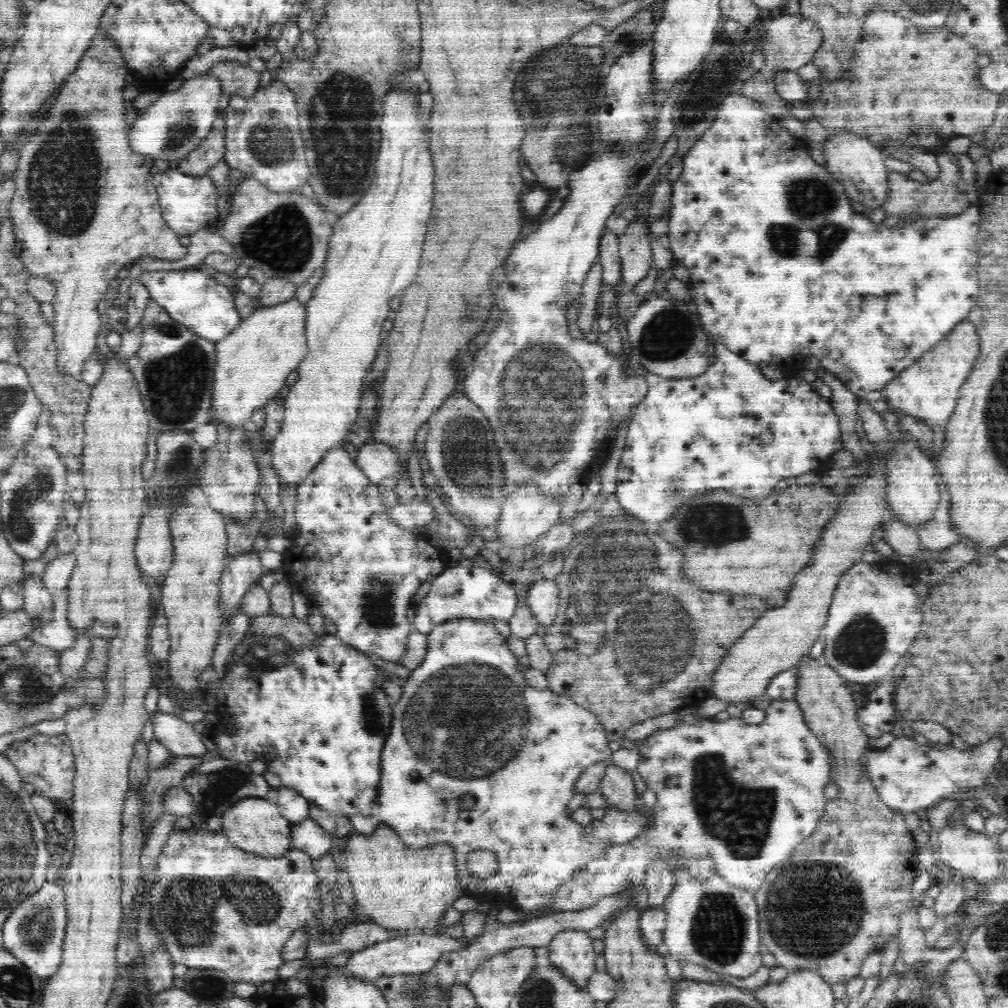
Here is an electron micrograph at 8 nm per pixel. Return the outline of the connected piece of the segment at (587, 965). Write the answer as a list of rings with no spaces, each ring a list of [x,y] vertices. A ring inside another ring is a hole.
[[[564,929],[547,944],[549,964],[581,990],[587,988],[590,977],[596,972],[594,960],[597,954],[592,941],[588,931]]]

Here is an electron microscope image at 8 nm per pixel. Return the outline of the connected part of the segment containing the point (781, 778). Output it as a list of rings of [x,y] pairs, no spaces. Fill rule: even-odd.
[[[796,699],[774,700],[765,713],[766,719],[761,724],[744,724],[741,718],[730,718],[725,722],[714,718],[701,719],[694,724],[660,730],[640,740],[637,770],[647,788],[656,794],[653,827],[648,826],[630,841],[602,849],[600,856],[590,862],[581,874],[556,888],[554,902],[546,908],[525,914],[522,907],[501,906],[498,921],[510,926],[544,916],[544,911],[550,914],[594,906],[604,896],[620,893],[630,885],[642,883],[648,867],[658,862],[658,859],[669,860],[668,856],[683,861],[711,858],[716,865],[716,872],[728,883],[758,891],[768,872],[776,870],[783,860],[790,858],[794,848],[819,827],[827,804],[823,788],[825,784],[832,783],[834,774],[832,751],[817,734],[808,729]]]

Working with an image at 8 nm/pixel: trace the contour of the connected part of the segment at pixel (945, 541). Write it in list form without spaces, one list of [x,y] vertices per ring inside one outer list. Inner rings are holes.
[[[932,518],[917,526],[916,529],[922,550],[934,552],[934,550],[947,549],[960,540],[951,520],[941,522]]]

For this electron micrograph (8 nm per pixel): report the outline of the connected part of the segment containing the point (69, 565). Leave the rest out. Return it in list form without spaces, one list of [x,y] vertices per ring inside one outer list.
[[[58,552],[58,556],[46,564],[42,577],[51,597],[60,597],[65,594],[64,590],[69,586],[75,562],[76,557],[73,553]]]

